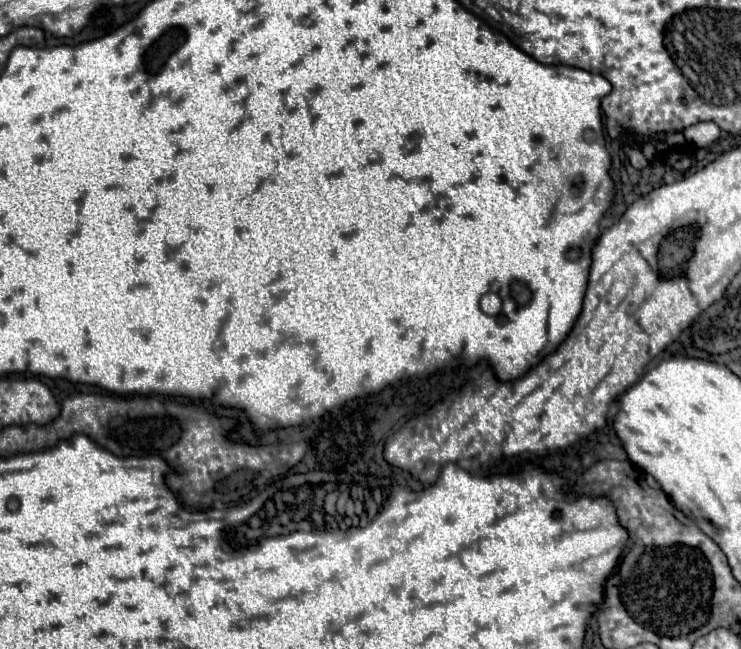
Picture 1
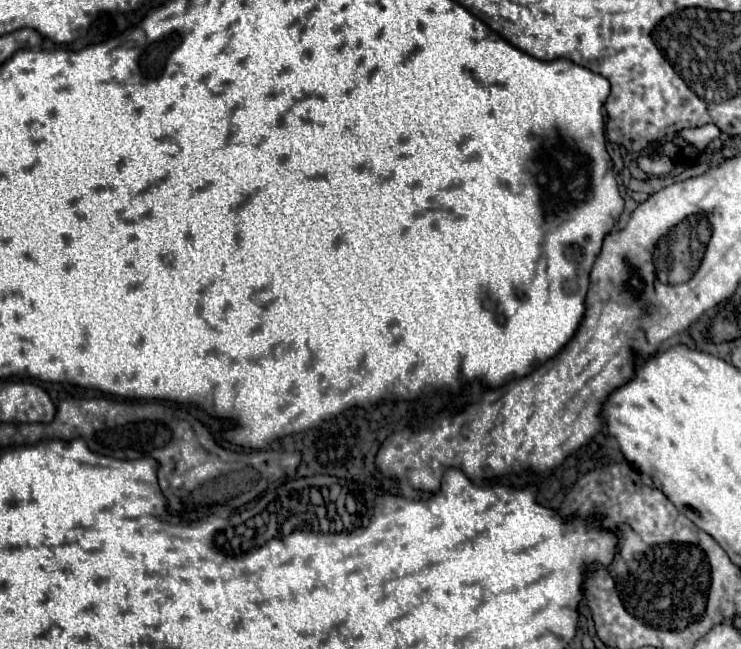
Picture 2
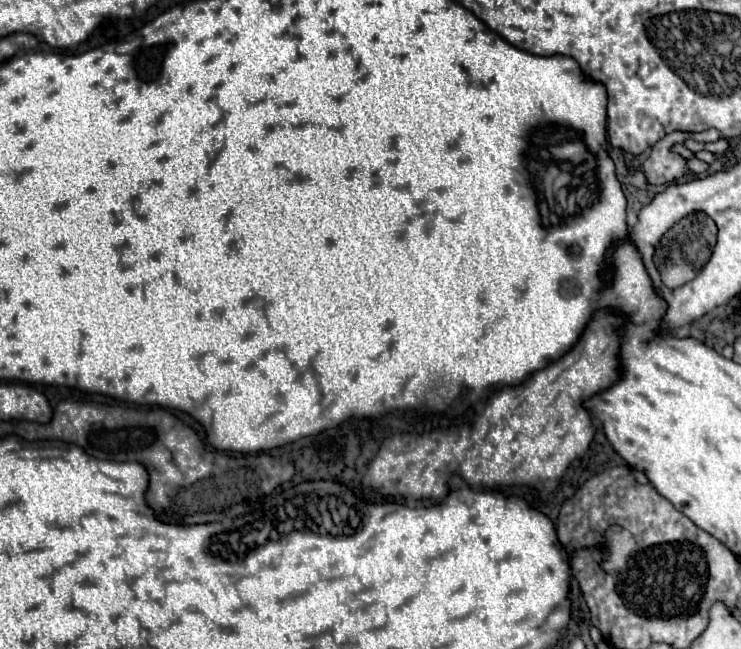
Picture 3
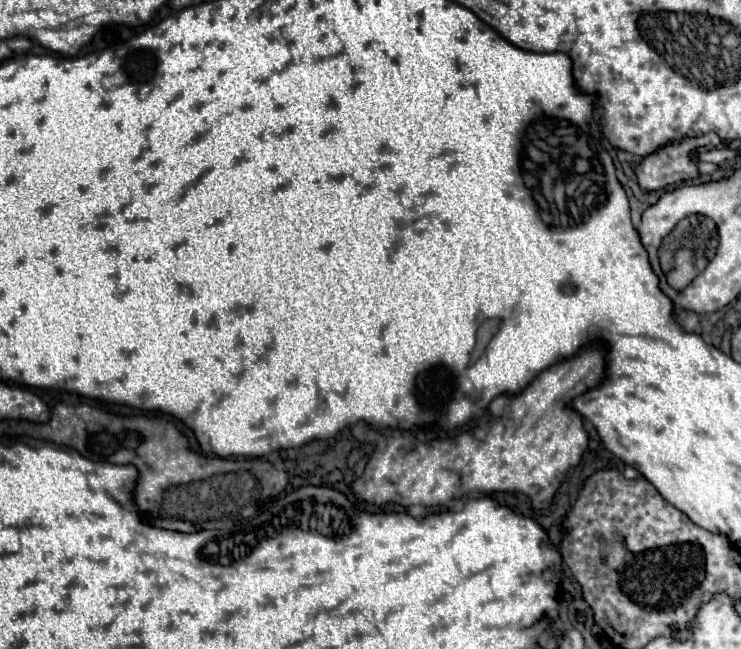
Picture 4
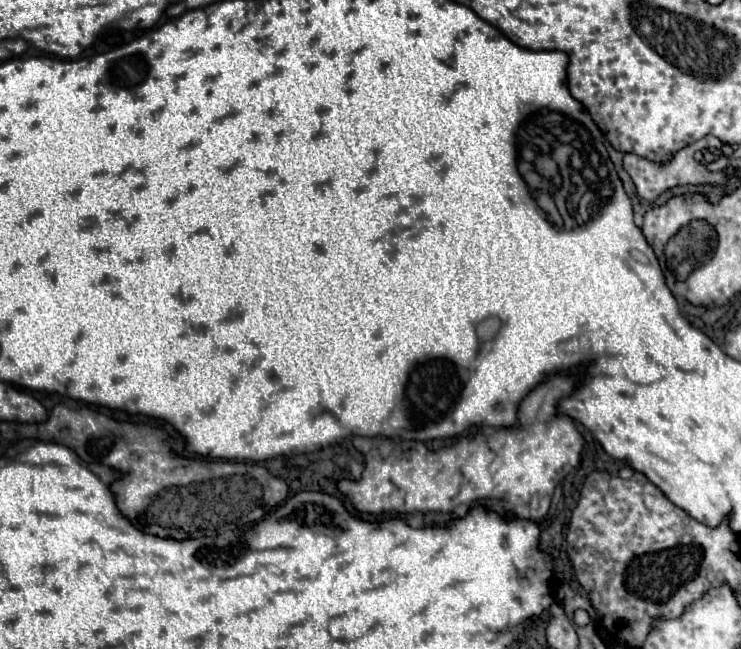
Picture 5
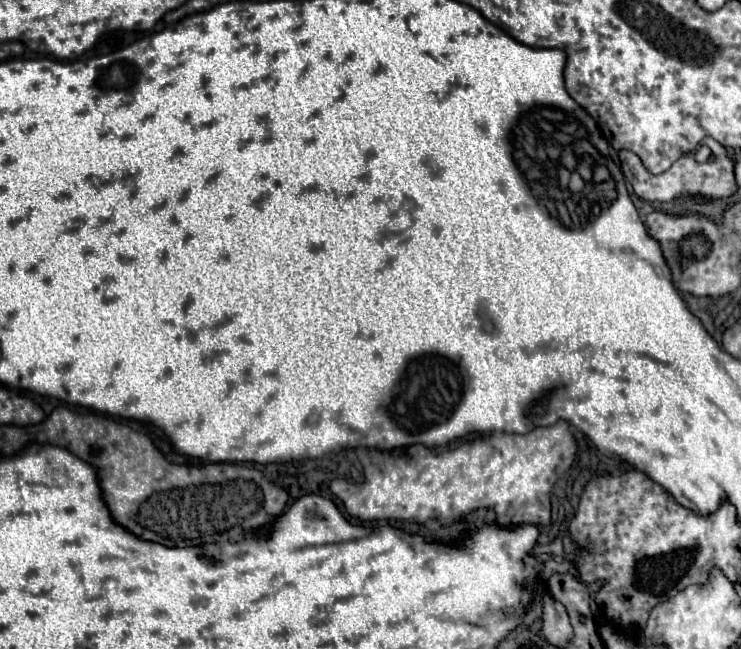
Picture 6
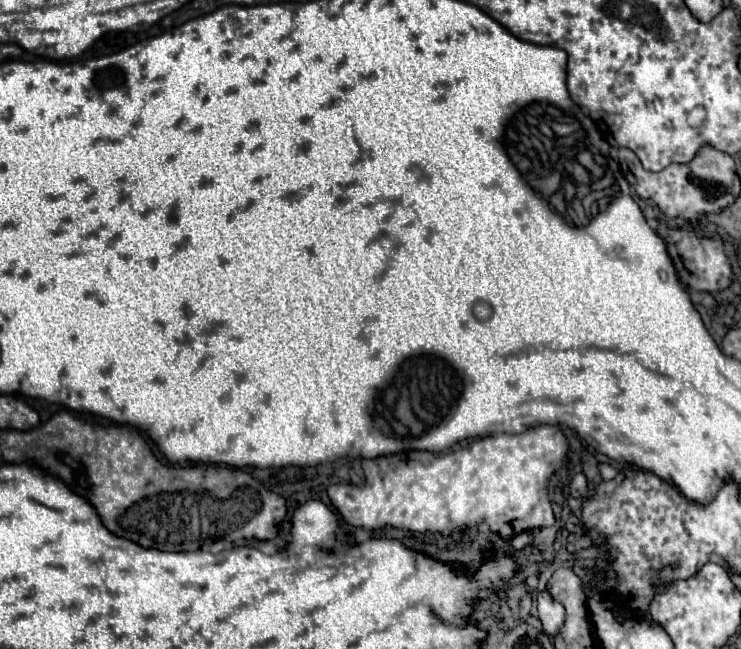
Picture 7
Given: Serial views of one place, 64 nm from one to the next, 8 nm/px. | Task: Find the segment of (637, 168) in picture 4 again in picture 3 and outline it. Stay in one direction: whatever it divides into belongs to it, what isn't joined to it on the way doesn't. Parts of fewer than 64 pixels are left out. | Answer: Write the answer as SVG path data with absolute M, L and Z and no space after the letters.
M704 130L704 132L696 132L696 134L686 134L686 132L674 132L668 134L666 138L662 138L660 142L654 144L650 156L646 158L642 170L646 174L648 184L664 184L664 182L672 182L678 180L686 174L690 174L686 164L678 164L678 160L682 160L680 154L672 152L670 148L674 144L684 144L686 140L696 140L696 142L716 142L720 138L718 130Z

